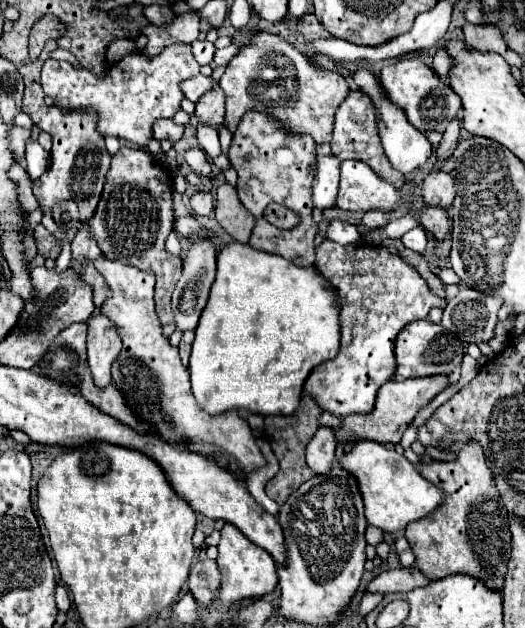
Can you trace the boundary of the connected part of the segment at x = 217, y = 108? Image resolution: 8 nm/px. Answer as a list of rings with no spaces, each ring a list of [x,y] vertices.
[[[217,66],[213,70],[213,80],[215,80],[215,88],[207,94],[201,96],[201,100],[197,102],[197,108],[195,108],[195,118],[199,124],[205,124],[205,126],[211,126],[215,130],[219,130],[223,126],[223,114],[225,114],[225,96],[221,94],[221,88],[217,84],[217,80],[223,76],[225,68],[223,66]]]

